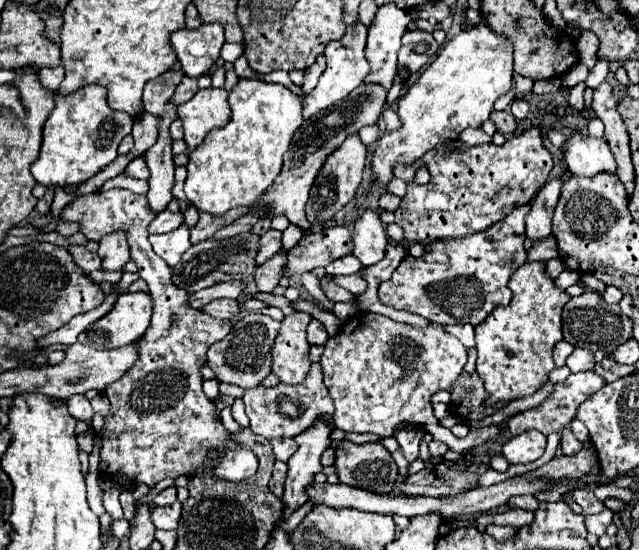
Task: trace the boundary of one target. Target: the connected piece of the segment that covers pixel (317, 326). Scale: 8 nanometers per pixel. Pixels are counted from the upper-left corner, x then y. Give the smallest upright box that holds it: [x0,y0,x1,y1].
[307,318,329,344]

